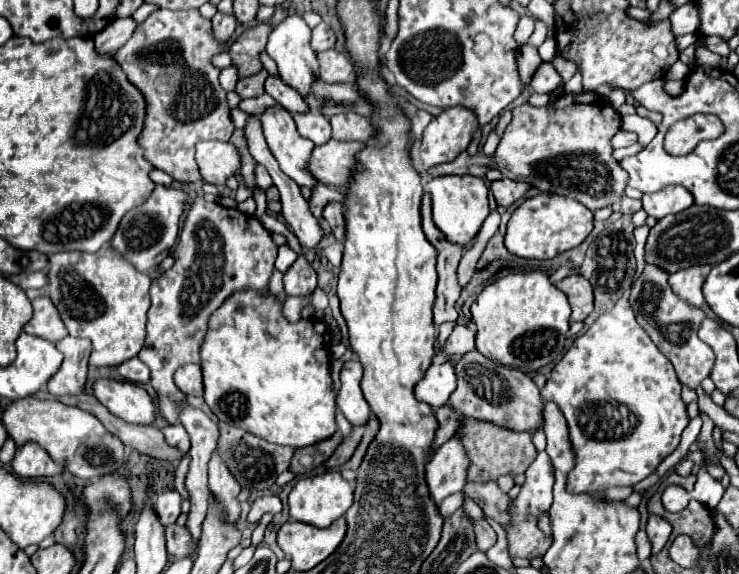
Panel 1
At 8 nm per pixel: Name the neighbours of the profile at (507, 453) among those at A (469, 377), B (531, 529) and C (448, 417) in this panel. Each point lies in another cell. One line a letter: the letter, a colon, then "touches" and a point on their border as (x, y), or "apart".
A: touches (497, 424)
B: touches (530, 462)
C: touches (458, 426)

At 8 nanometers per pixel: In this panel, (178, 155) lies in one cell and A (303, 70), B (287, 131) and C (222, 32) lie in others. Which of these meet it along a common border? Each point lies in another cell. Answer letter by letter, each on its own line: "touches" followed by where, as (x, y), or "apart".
A: apart
B: apart
C: touches (213, 35)

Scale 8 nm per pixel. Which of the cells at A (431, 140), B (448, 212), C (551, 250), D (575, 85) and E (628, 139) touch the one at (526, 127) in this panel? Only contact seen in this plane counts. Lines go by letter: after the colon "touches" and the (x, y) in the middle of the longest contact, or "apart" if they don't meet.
A: touches (446, 162)
B: touches (459, 174)
C: touches (570, 197)
D: touches (573, 94)
E: touches (611, 139)

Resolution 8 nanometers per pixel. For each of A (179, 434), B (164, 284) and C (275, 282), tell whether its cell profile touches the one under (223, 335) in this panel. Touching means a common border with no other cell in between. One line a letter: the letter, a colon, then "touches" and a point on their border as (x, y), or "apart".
A: apart
B: touches (217, 308)
C: touches (275, 296)

